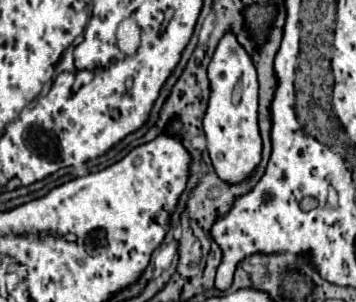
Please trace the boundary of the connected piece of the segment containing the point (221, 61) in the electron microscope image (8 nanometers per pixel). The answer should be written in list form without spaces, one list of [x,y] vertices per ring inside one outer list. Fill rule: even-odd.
[[[224,33],[218,41],[214,57],[208,65],[210,99],[204,115],[204,135],[208,139],[208,153],[220,179],[238,183],[246,179],[260,163],[262,139],[258,133],[258,81],[252,59],[240,47],[234,33]],[[230,47],[238,51],[240,59],[232,59]]]

